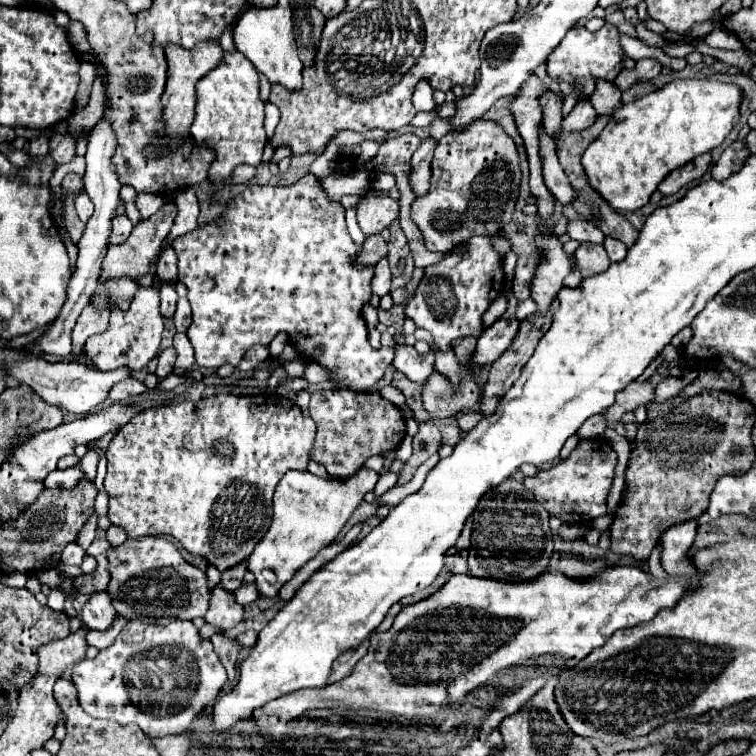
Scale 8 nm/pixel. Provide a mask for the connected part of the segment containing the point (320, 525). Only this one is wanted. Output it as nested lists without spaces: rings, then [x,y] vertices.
[[[359,469],[345,481],[319,479],[309,471],[287,471],[273,495],[273,523],[247,559],[247,569],[255,575],[257,591],[265,597],[275,597],[295,571],[299,571],[323,547],[331,545],[351,513],[363,501],[365,493],[375,489],[377,479],[379,473],[371,469]]]

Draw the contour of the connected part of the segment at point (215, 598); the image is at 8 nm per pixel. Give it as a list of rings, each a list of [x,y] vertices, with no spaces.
[[[217,585],[209,599],[209,609],[205,621],[219,629],[219,633],[229,631],[243,619],[243,607],[235,603],[235,595]]]

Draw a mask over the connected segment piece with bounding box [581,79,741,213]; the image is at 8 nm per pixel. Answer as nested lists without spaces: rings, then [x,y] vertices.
[[[677,79],[637,101],[621,105],[613,111],[601,135],[585,149],[581,157],[589,185],[609,203],[609,207],[619,213],[641,209],[657,191],[657,185],[673,169],[689,163],[697,155],[713,151],[723,143],[723,139],[739,123],[739,103],[741,89],[737,85],[721,83],[717,79]]]

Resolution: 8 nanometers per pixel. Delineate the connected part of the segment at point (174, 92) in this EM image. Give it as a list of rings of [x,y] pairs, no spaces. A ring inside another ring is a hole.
[[[203,41],[197,43],[191,51],[185,47],[165,47],[167,53],[167,63],[169,63],[169,77],[163,93],[163,119],[167,123],[167,139],[169,143],[183,143],[183,139],[189,135],[189,127],[195,117],[195,83],[207,75],[211,69],[215,69],[223,57],[223,49],[217,41]],[[171,135],[171,137],[169,137]]]

